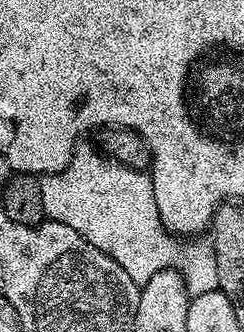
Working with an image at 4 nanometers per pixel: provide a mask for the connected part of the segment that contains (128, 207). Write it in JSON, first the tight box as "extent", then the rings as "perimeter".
{"extent":[39,146,219,296],"perimeter":[[[76,146],[65,169],[39,179],[46,218],[52,223],[69,225],[69,229],[77,229],[77,233],[81,233],[81,237],[85,237],[85,241],[89,241],[93,249],[101,249],[101,253],[113,257],[113,261],[117,261],[117,265],[121,265],[121,269],[125,269],[125,273],[129,273],[129,277],[133,277],[135,283],[145,284],[149,277],[162,271],[173,270],[185,281],[188,296],[218,291],[219,278],[214,246],[203,237],[176,237],[164,227],[157,209],[150,174],[146,170],[135,171],[119,164],[117,160],[108,158],[98,146],[83,146]]]}

